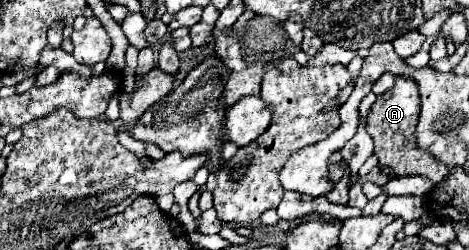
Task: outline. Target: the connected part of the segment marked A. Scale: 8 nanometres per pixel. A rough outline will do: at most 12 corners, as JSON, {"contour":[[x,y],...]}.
{"contour":[[398,77],[366,117],[374,155],[394,175],[440,183],[448,169],[416,149],[420,95]]}

